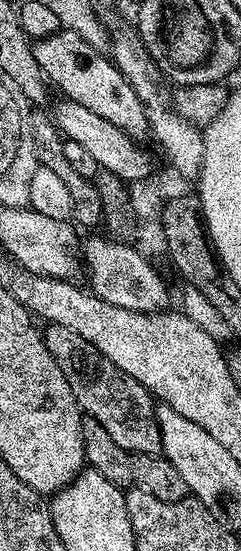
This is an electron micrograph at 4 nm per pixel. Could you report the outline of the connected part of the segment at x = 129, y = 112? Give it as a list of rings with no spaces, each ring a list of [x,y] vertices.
[[[67,27],[61,28],[59,32],[37,40],[32,45],[32,54],[45,78],[53,86],[56,84],[67,100],[82,103],[82,107],[94,111],[94,115],[102,115],[102,119],[114,123],[114,127],[126,131],[126,135],[137,139],[149,136],[148,111],[132,85],[120,74],[115,62],[104,58],[105,54],[86,43],[82,35]]]

